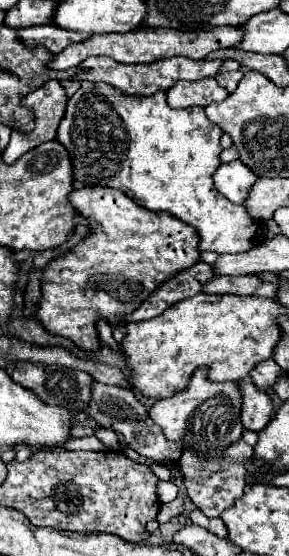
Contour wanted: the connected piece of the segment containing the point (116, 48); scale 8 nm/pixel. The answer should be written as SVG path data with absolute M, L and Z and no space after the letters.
M138 27L132 33L108 33L108 35L90 35L86 41L68 45L62 53L56 55L56 61L52 61L52 69L70 69L80 65L88 57L98 57L106 55L112 57L118 63L124 65L138 65L138 63L154 63L160 59L168 57L190 57L190 59L204 59L208 53L222 49L222 47L232 47L240 43L242 31L240 27L218 27L212 31L174 31L174 29L148 29L148 27Z

